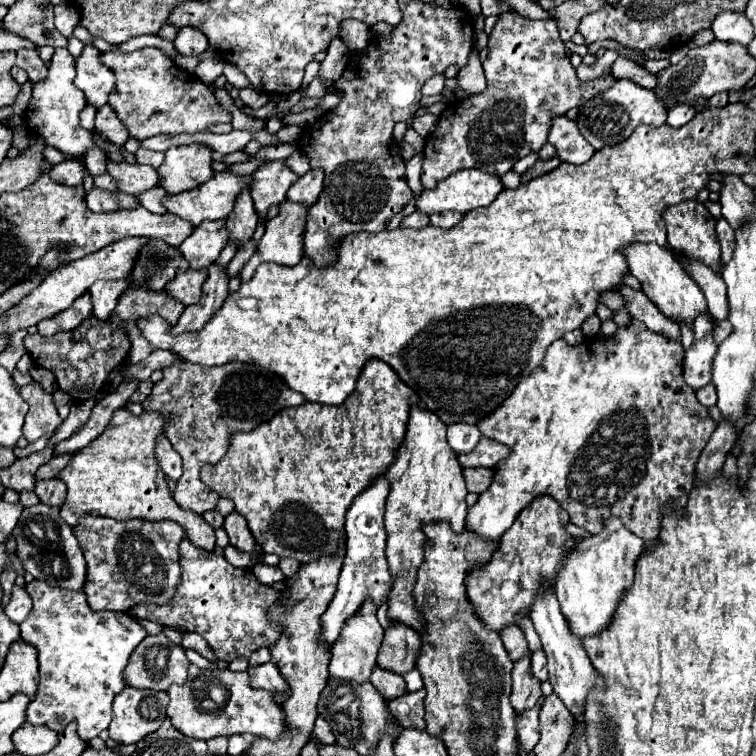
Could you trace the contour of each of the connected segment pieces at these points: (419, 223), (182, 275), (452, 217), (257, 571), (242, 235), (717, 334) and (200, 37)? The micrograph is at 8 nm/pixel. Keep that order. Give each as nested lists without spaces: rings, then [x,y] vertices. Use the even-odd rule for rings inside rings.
[[[412,212],[410,216],[402,218],[402,224],[400,226],[402,228],[416,228],[416,230],[426,228],[428,226],[428,216],[424,216],[422,212]]]
[[[188,268],[184,272],[178,272],[176,278],[166,284],[166,292],[186,306],[196,304],[200,300],[200,290],[202,290],[206,276],[208,276],[206,268],[202,268],[202,270]]]
[[[442,212],[442,214],[432,214],[430,216],[430,224],[438,226],[438,228],[452,228],[462,220],[464,214],[460,212]]]
[[[258,564],[258,566],[252,566],[252,572],[254,576],[262,582],[262,584],[274,584],[274,582],[282,582],[284,580],[284,574],[276,568],[276,566],[266,566],[266,564]]]
[[[248,186],[236,198],[236,208],[232,210],[232,216],[228,216],[228,220],[226,220],[230,240],[236,240],[238,244],[244,244],[254,234],[256,224],[258,224],[258,216],[256,216],[256,208],[252,204],[250,186]]]
[[[728,320],[716,323],[712,331],[714,341],[717,344],[722,342],[729,336],[731,332],[732,332],[732,325]]]
[[[180,28],[174,40],[174,46],[180,54],[200,56],[208,48],[208,38],[196,28]]]

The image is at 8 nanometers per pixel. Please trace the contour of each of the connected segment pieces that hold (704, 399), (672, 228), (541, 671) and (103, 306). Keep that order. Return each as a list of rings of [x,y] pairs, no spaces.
[[[712,384],[696,390],[696,396],[698,396],[698,402],[702,406],[706,406],[706,408],[710,408],[710,406],[716,404],[716,388],[712,388]]]
[[[688,200],[684,204],[678,206],[668,206],[664,210],[664,222],[666,222],[666,230],[668,230],[668,246],[684,252],[690,258],[702,260],[704,264],[708,264],[714,272],[720,272],[720,244],[716,240],[716,220],[710,216],[710,212],[706,210],[704,204],[700,204],[698,200]]]
[[[532,652],[532,674],[544,682],[548,680],[548,670],[546,670],[546,664],[544,664],[544,652]]]
[[[110,280],[110,282],[94,282],[90,286],[90,294],[92,294],[92,304],[94,304],[94,316],[98,320],[106,320],[110,316],[110,312],[116,308],[118,298],[122,296],[122,292],[128,288],[126,280]]]

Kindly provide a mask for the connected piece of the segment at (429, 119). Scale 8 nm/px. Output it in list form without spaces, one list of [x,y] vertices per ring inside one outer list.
[[[424,114],[424,116],[418,116],[418,118],[412,120],[412,128],[414,128],[422,138],[426,138],[426,136],[436,128],[436,122],[438,122],[436,116]]]

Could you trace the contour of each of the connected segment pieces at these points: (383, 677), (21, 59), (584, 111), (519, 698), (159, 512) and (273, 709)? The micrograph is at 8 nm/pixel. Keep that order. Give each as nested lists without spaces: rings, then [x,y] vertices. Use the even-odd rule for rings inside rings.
[[[376,666],[376,668],[372,670],[370,682],[376,686],[376,690],[378,690],[386,700],[392,700],[392,698],[398,698],[398,696],[406,694],[404,678],[402,678],[402,676],[396,676],[394,672],[388,672],[388,670],[380,668],[380,666]]]
[[[20,48],[16,52],[16,66],[24,68],[30,76],[30,82],[38,82],[44,74],[46,74],[46,64],[42,62],[42,58],[38,56],[36,48]]]
[[[616,80],[616,84],[600,94],[596,94],[588,104],[582,104],[578,108],[578,118],[576,124],[580,128],[580,134],[596,148],[620,144],[630,134],[636,130],[640,124],[650,124],[650,126],[662,126],[666,122],[666,110],[664,100],[654,96],[652,90],[646,90],[632,80]]]
[[[530,656],[516,660],[512,668],[512,696],[510,696],[514,710],[524,712],[532,708],[540,696],[542,696],[540,684],[536,684],[536,680],[532,680],[530,674]]]
[[[126,408],[116,410],[108,428],[94,442],[76,452],[68,466],[64,466],[64,470],[58,474],[58,478],[68,488],[66,502],[60,508],[60,516],[70,526],[76,526],[86,514],[110,516],[114,520],[176,520],[184,528],[188,540],[196,544],[196,548],[214,552],[214,528],[206,524],[200,514],[188,512],[174,502],[166,484],[166,476],[156,464],[154,446],[156,436],[162,432],[164,418],[158,412],[144,412],[140,416],[134,416]]]
[[[190,664],[188,680],[182,686],[172,686],[168,690],[168,718],[174,728],[184,736],[210,740],[214,736],[232,736],[232,734],[254,734],[276,740],[284,732],[284,712],[274,702],[274,696],[260,688],[248,686],[246,672],[224,670],[202,670]]]

